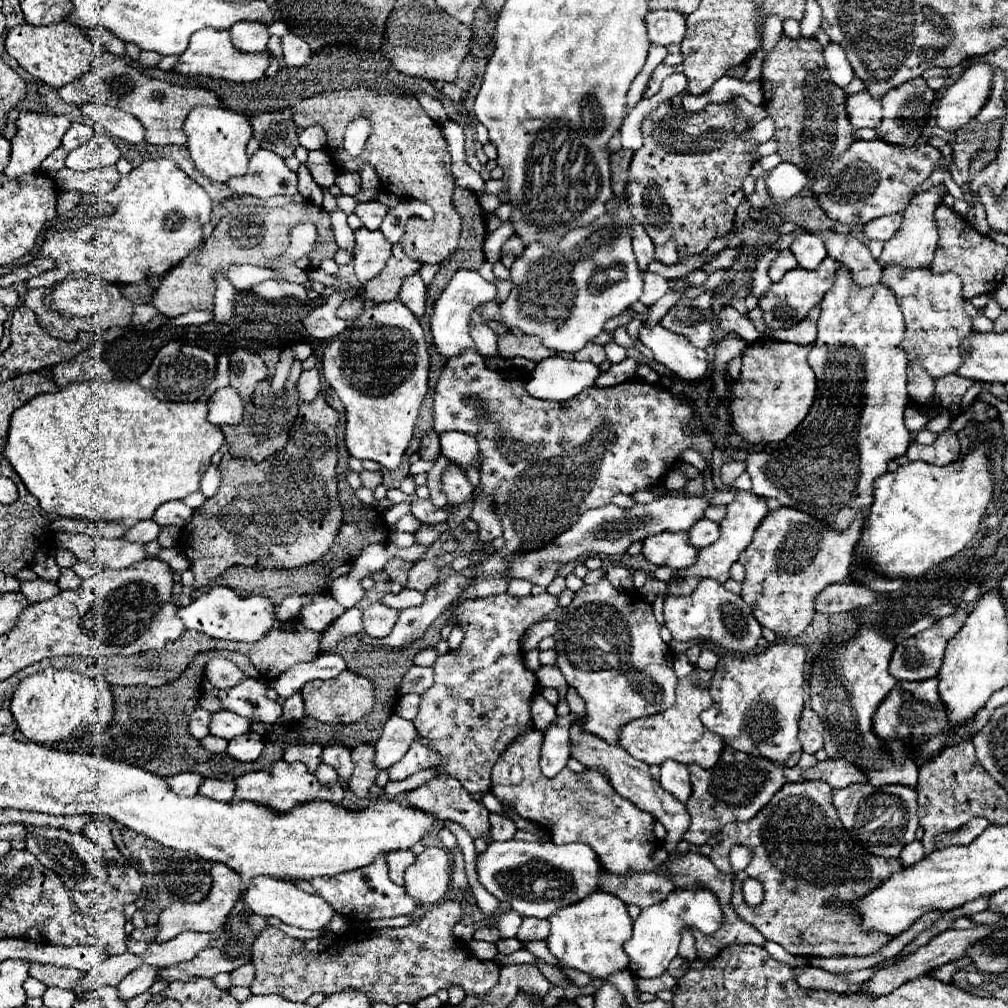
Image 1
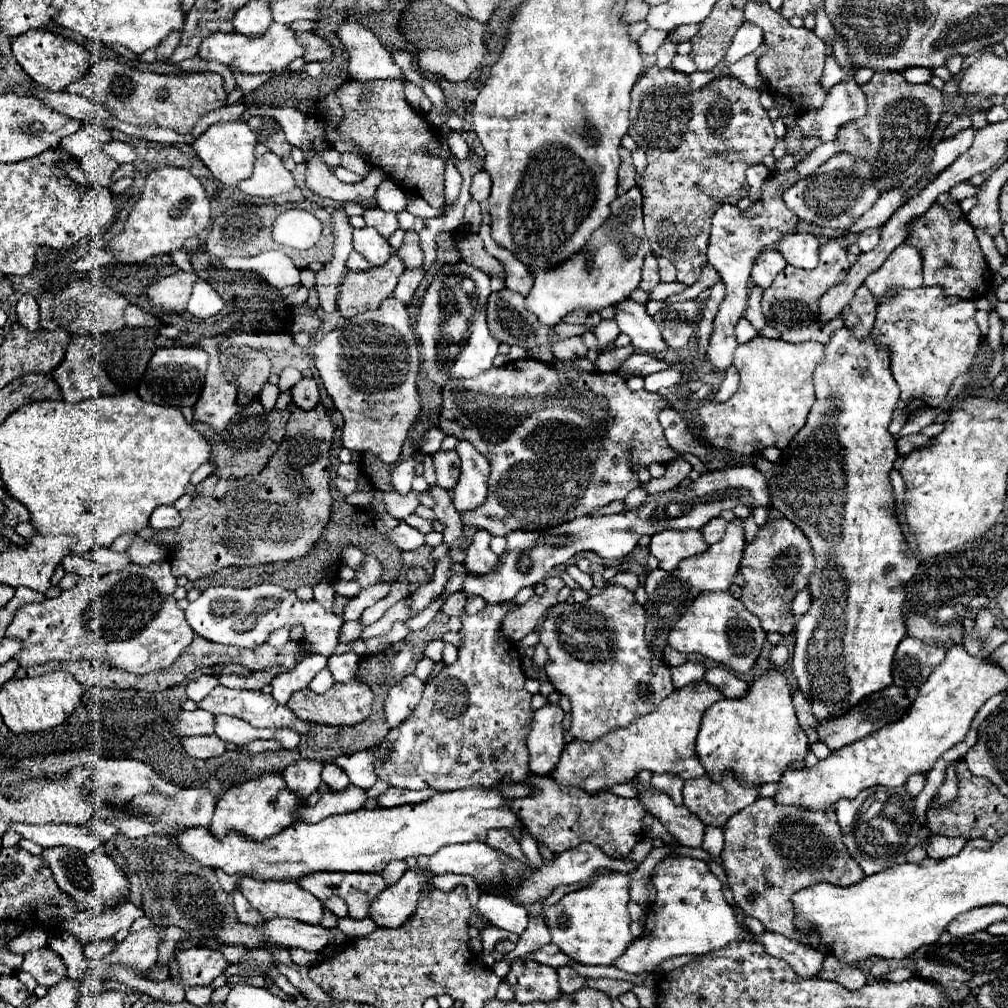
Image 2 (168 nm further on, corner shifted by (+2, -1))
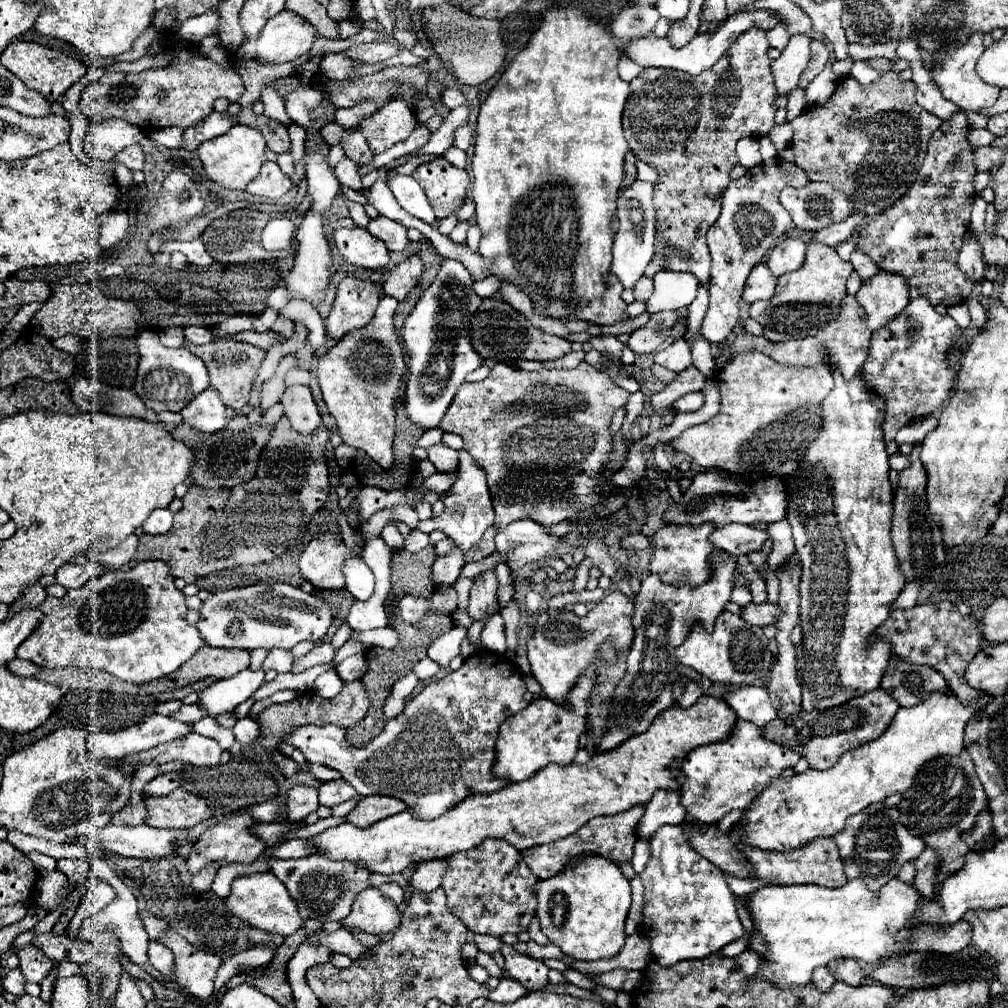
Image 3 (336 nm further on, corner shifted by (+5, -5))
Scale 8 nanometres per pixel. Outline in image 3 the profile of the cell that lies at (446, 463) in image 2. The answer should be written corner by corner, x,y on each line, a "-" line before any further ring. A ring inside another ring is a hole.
439,443
439,445
429,447
427,453
429,453
429,461
437,467
439,473
455,473
457,471
457,463
459,463
457,461
457,457
459,457
457,451

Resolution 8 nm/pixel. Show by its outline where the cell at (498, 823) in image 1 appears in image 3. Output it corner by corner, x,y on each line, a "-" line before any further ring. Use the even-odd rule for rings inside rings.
485,839
481,845
465,853
449,855
449,865
451,871
443,877
441,885
447,893
447,905
451,913
457,915
467,925
467,929
471,929
473,933
487,933
493,937
501,937
503,933
519,933
527,929
531,917
535,915
535,905
537,905
535,885
539,879
533,877
531,869
525,865
521,853
513,849
513,845
501,839

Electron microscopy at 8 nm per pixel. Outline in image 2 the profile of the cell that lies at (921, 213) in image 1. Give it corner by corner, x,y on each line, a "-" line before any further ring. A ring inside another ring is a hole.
908,243
898,245
896,251
884,261
884,265
872,273
864,285
882,303
894,289
916,289
922,285
922,257
920,251

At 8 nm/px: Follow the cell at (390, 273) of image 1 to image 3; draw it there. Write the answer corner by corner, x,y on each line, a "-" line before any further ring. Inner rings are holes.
343,277
337,289
333,309
325,321
329,337
341,339
345,333
365,327
383,297
383,285
357,277

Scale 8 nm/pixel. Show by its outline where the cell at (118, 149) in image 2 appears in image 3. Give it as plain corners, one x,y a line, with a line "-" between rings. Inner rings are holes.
131,145
131,147
121,149
121,153
117,153
115,163
121,163
121,165
125,165
127,169
137,171
137,169
143,167
143,159
145,159
145,155
143,155
141,147
139,147
139,145

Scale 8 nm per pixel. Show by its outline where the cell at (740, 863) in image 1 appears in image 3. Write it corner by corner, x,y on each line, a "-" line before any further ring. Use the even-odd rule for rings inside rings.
635,805
631,807
629,811
623,811
623,813
615,813
615,815
605,815
605,817
595,817
591,821
587,821
577,833
561,839
561,841
555,841
555,843
547,843
547,845
537,845
533,849
525,849
521,851
523,855
523,861
529,865
529,869
539,877
539,879
549,879
553,875
557,875
563,865
575,857
575,855
581,855
581,853
595,853
595,855
603,855
607,859
615,859
615,863
621,863
621,861
629,861
631,855
633,855
633,845
637,841
637,835
635,835
635,827
639,823
639,819
643,817
643,811
645,807
643,805

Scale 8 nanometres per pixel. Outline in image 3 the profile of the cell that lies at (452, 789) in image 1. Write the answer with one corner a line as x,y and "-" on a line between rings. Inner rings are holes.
369,795
369,797
361,797
361,801
357,803
357,807
347,815
347,821
353,825
373,825
377,823
381,817
389,817
395,815
399,811
405,809
405,801
389,797
389,795

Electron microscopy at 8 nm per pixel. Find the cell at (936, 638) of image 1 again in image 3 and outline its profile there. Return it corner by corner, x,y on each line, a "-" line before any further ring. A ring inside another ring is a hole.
893,655
883,675
881,687
897,699
901,707
913,707
921,703
931,691
945,691
947,681
943,675
927,665
911,665

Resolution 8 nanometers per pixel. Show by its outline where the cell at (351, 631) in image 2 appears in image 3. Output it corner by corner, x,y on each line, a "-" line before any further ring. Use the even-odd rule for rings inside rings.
323,643
323,645
319,645
319,647
315,647
313,651
309,651
305,657
301,657
301,661
295,661
291,671
293,671
293,673
299,673
299,671
305,671
305,669
309,669
309,667
313,667
313,665
329,663
329,661
333,661
335,653
337,653
337,649
335,649
331,643

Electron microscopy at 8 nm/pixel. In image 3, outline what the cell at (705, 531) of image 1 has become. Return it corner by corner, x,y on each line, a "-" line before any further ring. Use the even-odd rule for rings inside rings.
729,523
721,529
715,529
709,537
715,547
739,555
739,553
749,553
749,551
761,551
763,541
769,535
761,529
751,529
749,525
739,525
739,523

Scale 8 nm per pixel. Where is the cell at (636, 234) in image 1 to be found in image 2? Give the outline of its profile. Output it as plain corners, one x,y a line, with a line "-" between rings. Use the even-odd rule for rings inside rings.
648,253
648,257
644,259
644,269
642,269
642,281
640,281
640,289
644,291
652,291
656,285
660,283
660,275
658,275
658,263
656,257
652,253

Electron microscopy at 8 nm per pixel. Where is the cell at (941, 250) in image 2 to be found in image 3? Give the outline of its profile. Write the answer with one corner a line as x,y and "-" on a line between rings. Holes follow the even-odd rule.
959,111
933,133
929,151
919,169
917,181
909,193
901,197
893,207
885,209
859,233
859,247
873,257
879,269
887,269
907,277
909,297
927,297
931,305
957,305
969,299
973,281
957,267
957,251
963,235
967,233
971,205
975,199
973,177
973,151
965,141
969,125
965,115
-
957,159
955,165
949,161

